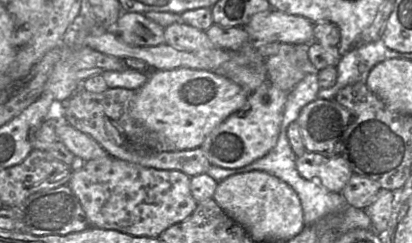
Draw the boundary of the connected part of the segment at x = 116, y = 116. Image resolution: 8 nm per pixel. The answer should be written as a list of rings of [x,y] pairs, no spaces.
[[[107,88],[100,93],[76,90],[65,102],[61,102],[61,117],[70,126],[95,141],[112,157],[158,170],[178,170],[189,177],[205,173],[211,166],[203,150],[199,148],[169,151],[156,134],[131,116],[131,104],[135,91],[125,88]]]

